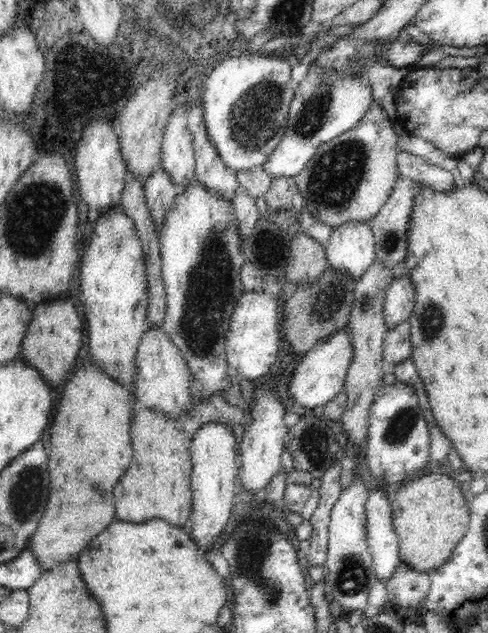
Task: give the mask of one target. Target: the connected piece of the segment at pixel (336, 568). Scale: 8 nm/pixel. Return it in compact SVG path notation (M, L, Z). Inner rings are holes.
M354 474L353 483L344 489L331 512L329 522L329 537L327 542L327 558L324 563L328 598L340 611L369 610L367 605L370 589L376 583L373 568L373 557L367 539L367 503L368 489L360 475Z

